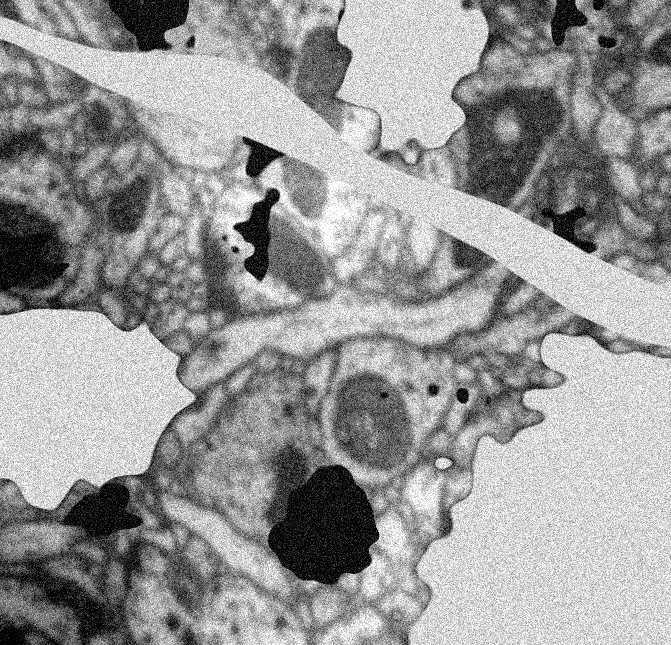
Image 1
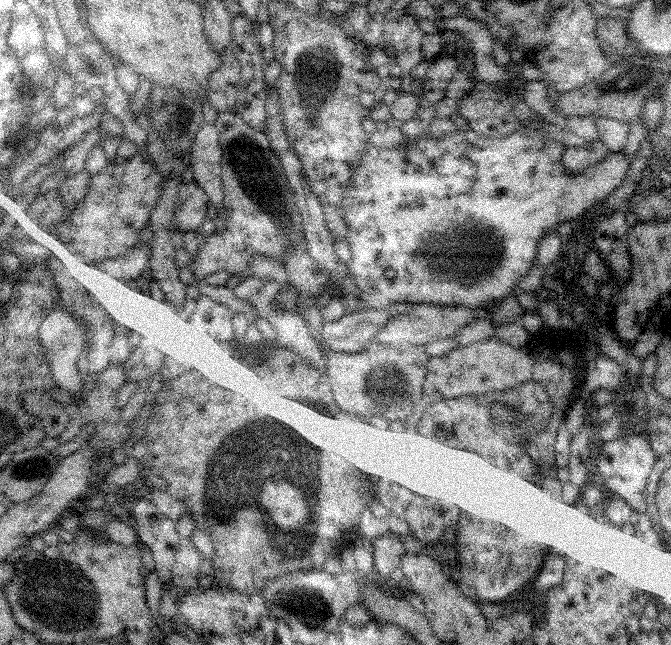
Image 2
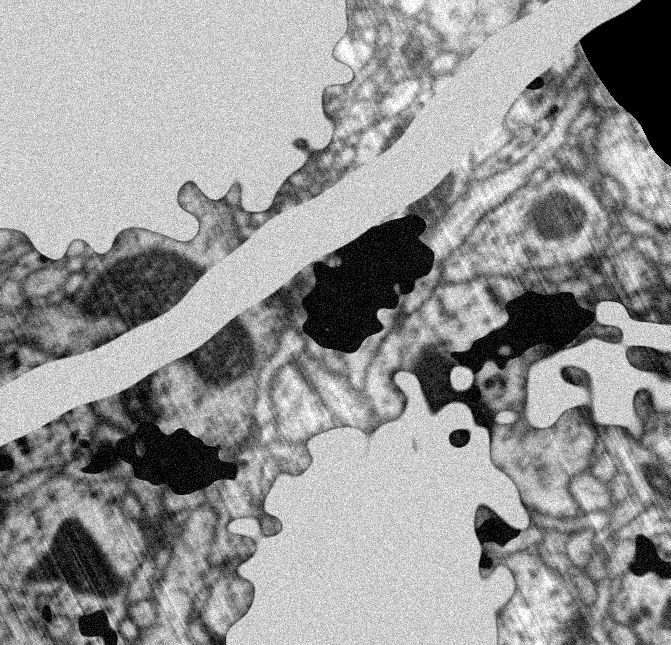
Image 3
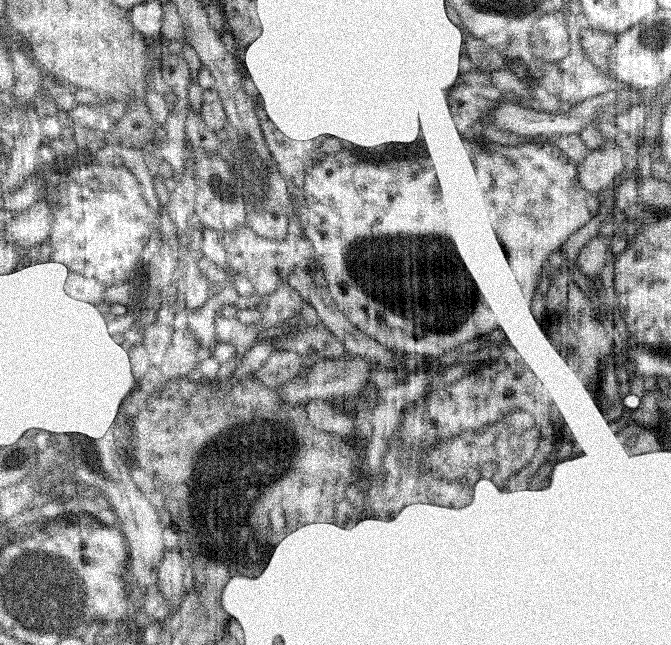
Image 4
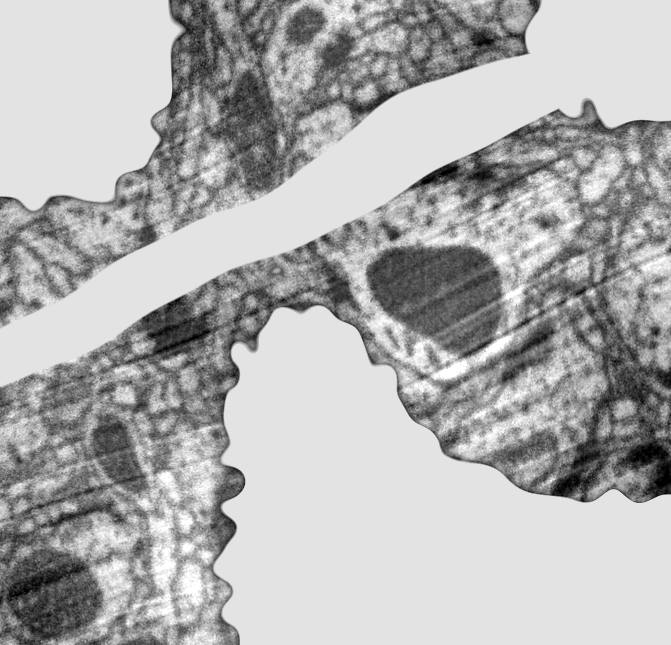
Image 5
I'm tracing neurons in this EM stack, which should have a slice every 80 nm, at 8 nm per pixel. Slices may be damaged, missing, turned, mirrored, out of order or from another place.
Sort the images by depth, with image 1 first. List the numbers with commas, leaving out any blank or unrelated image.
1, 2, 3, 4, 5

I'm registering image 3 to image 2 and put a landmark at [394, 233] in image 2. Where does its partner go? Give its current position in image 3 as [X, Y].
[443, 358]

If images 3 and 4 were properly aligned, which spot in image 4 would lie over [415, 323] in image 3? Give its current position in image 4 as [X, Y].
[330, 262]

